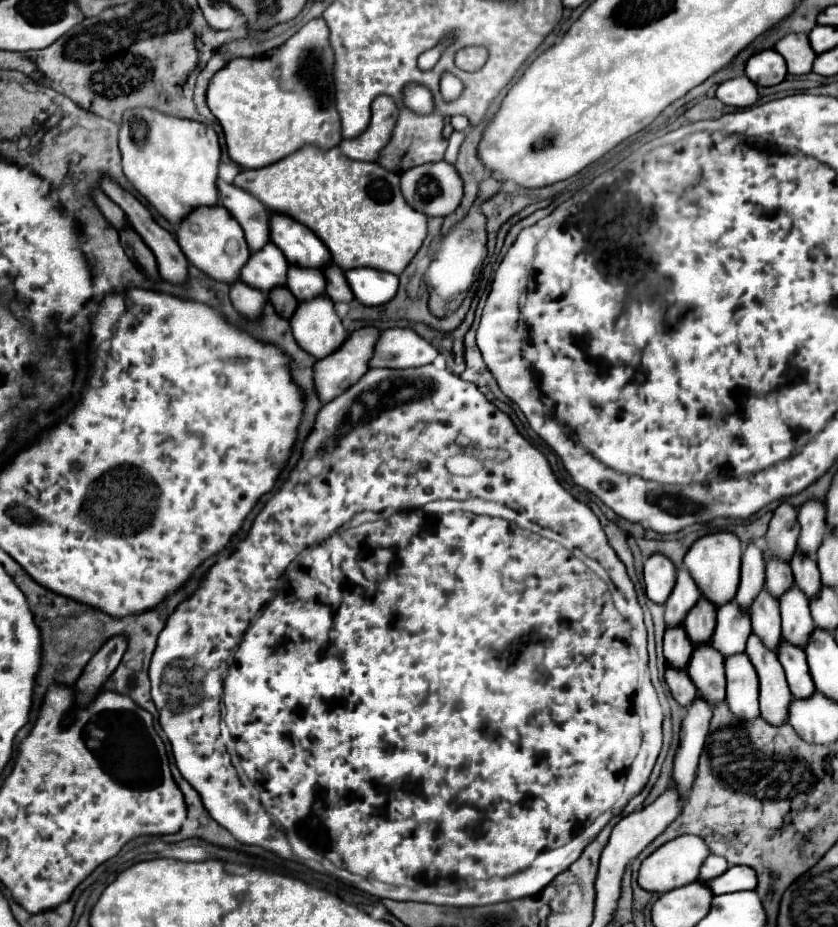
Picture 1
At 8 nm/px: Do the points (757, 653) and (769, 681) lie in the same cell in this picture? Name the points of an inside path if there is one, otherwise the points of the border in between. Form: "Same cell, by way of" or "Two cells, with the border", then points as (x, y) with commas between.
Same cell, by way of (763, 669)

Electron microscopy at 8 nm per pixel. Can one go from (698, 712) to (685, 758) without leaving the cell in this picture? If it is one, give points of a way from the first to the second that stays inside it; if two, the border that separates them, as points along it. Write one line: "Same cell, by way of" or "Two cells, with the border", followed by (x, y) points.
Same cell, by way of (691, 735)

